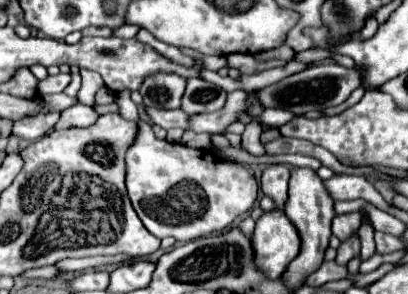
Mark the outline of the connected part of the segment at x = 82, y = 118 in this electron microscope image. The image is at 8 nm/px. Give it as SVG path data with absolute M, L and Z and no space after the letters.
M80 102L72 107L68 107L66 111L62 111L60 121L56 123L56 129L60 127L86 127L90 123L95 123L99 115L93 107L84 105Z

